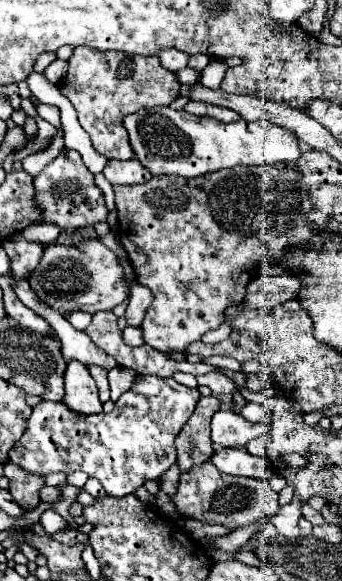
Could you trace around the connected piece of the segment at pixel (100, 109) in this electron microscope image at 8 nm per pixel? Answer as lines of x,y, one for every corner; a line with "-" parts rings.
78,46
68,64
70,86
61,86
59,90
74,104
78,122
90,134
92,146
106,158
130,160
134,156
122,126
124,116
152,106
168,106
180,92
178,80
158,62
158,56
132,56

